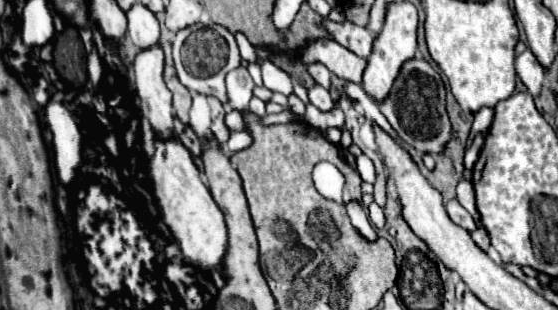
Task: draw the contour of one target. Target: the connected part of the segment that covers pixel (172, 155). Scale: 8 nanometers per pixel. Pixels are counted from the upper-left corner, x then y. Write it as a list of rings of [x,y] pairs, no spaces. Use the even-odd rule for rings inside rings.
[[[177,137],[155,139],[155,153],[149,159],[149,173],[163,221],[177,239],[185,261],[201,271],[215,269],[223,273],[223,255],[227,249],[225,219],[209,189],[203,185],[189,149]]]

